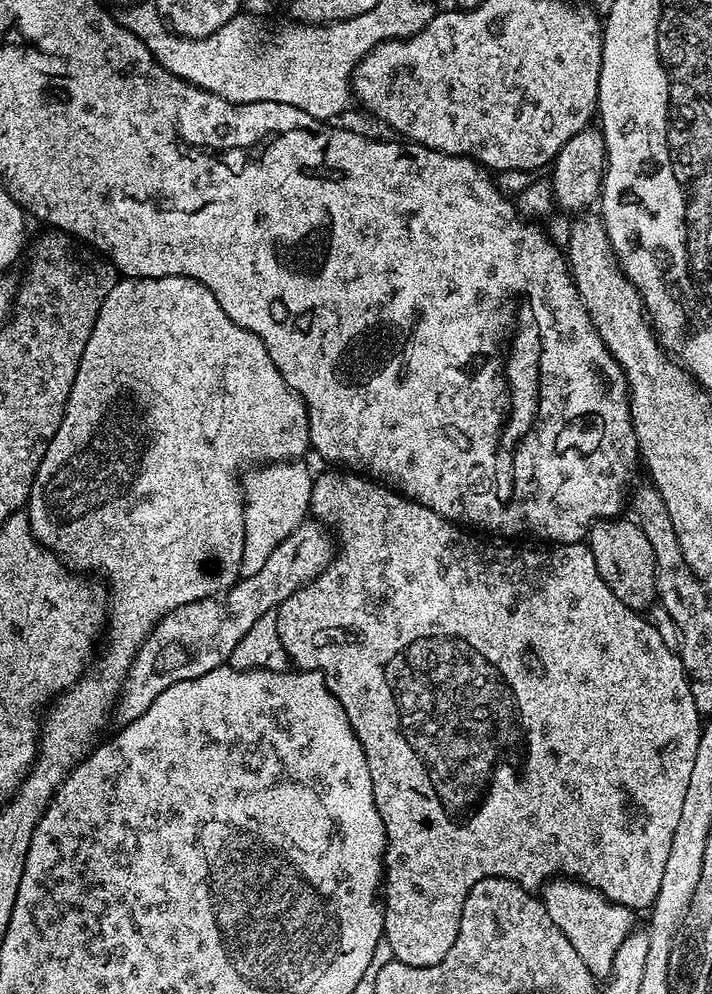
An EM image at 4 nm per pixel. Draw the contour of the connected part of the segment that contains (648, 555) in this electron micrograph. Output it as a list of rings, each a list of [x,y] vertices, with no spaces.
[[[600,518],[593,523],[586,543],[594,554],[594,562],[598,566],[598,574],[602,574],[602,582],[614,590],[614,598],[626,606],[637,610],[645,610],[657,603],[656,594],[656,559],[650,546],[650,538],[640,528],[635,519]]]

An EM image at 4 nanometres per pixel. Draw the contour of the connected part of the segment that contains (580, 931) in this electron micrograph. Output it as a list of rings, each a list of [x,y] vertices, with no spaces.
[[[553,878],[543,885],[542,899],[554,926],[566,934],[566,942],[574,946],[578,958],[586,962],[586,970],[597,978],[611,974],[615,952],[628,935],[634,931],[633,909],[607,900],[602,893],[571,878]]]

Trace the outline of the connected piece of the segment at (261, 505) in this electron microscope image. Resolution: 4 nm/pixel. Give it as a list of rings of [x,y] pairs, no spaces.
[[[268,462],[263,466],[256,466],[253,472],[243,473],[242,491],[244,494],[244,549],[240,563],[241,577],[257,574],[270,554],[282,543],[286,537],[306,520],[310,509],[310,494],[312,493],[313,473],[308,473],[304,462]]]

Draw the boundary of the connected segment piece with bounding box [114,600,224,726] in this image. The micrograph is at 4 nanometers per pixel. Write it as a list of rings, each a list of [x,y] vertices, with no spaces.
[[[195,600],[163,613],[156,627],[139,645],[122,681],[120,695],[114,704],[117,725],[123,726],[134,722],[134,718],[142,718],[142,714],[150,710],[150,702],[154,702],[166,686],[186,682],[186,678],[200,678],[202,674],[220,667],[216,663],[216,636],[220,636],[220,624],[224,624],[224,608],[216,608],[216,603],[201,604]]]

